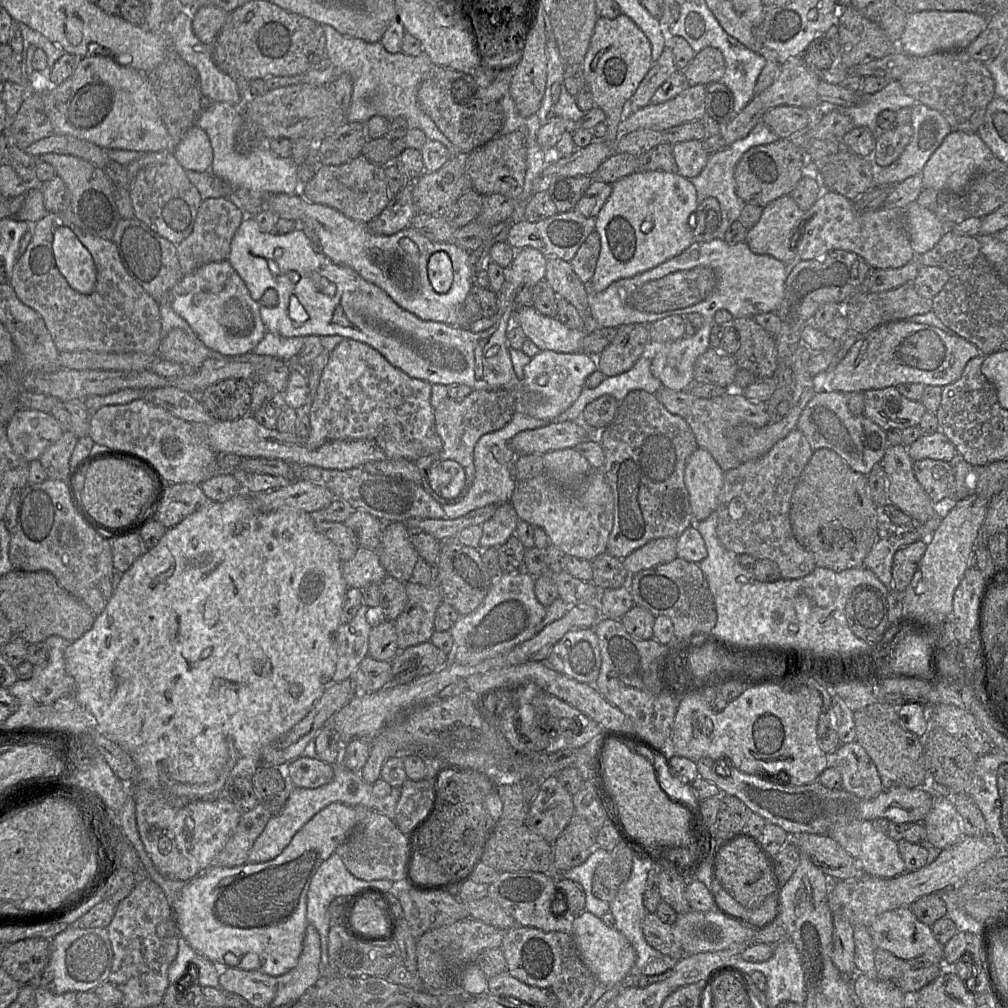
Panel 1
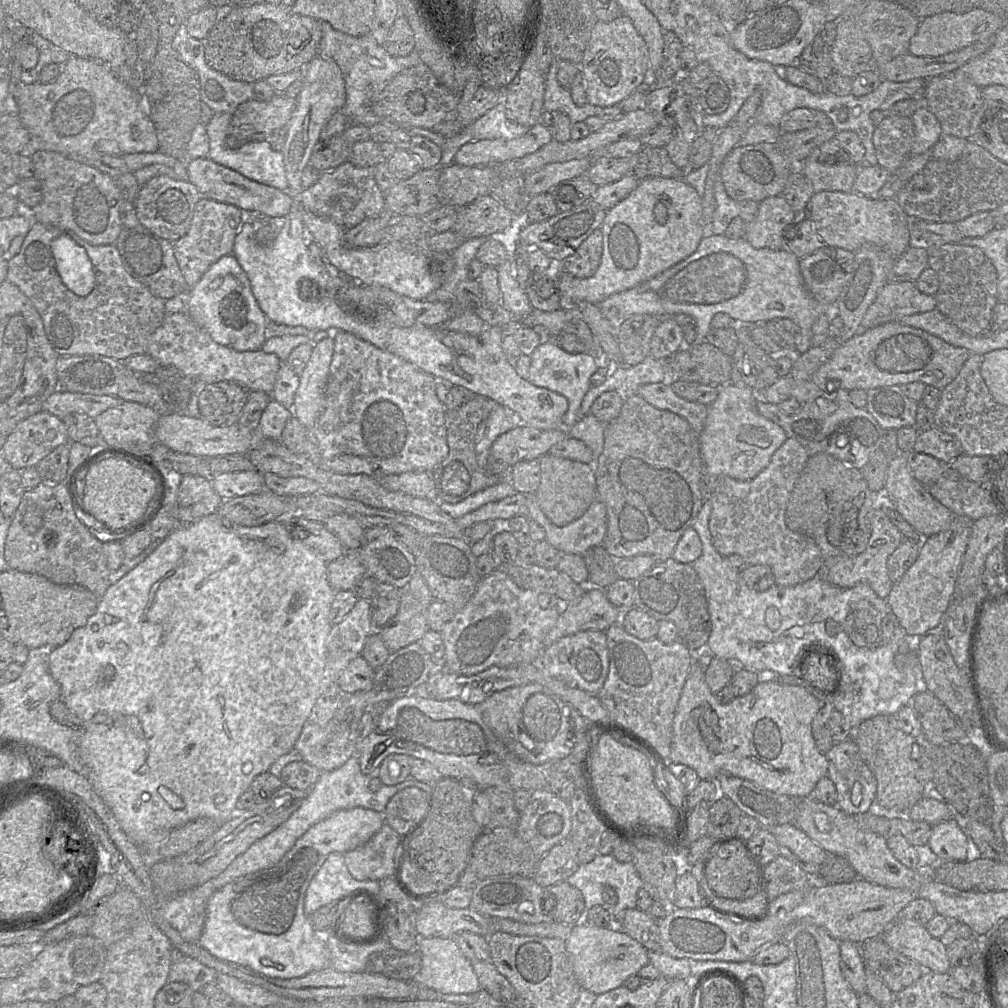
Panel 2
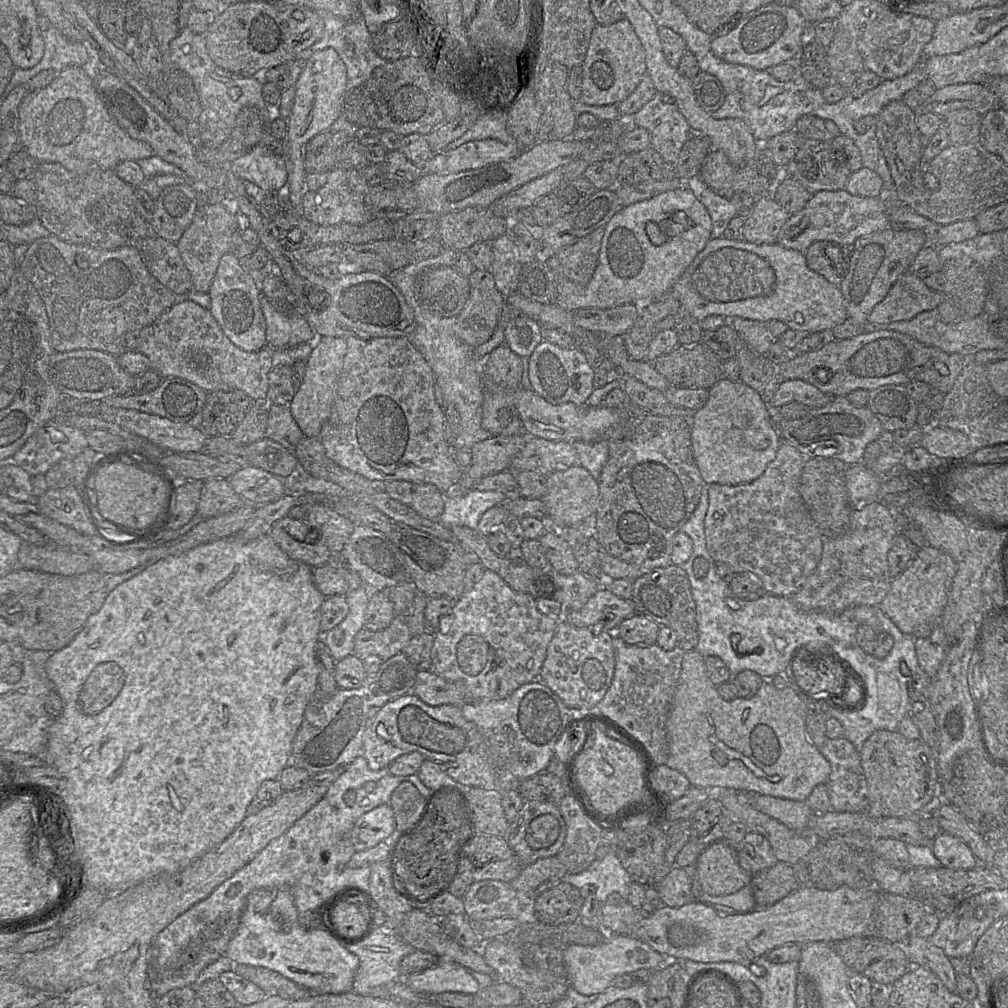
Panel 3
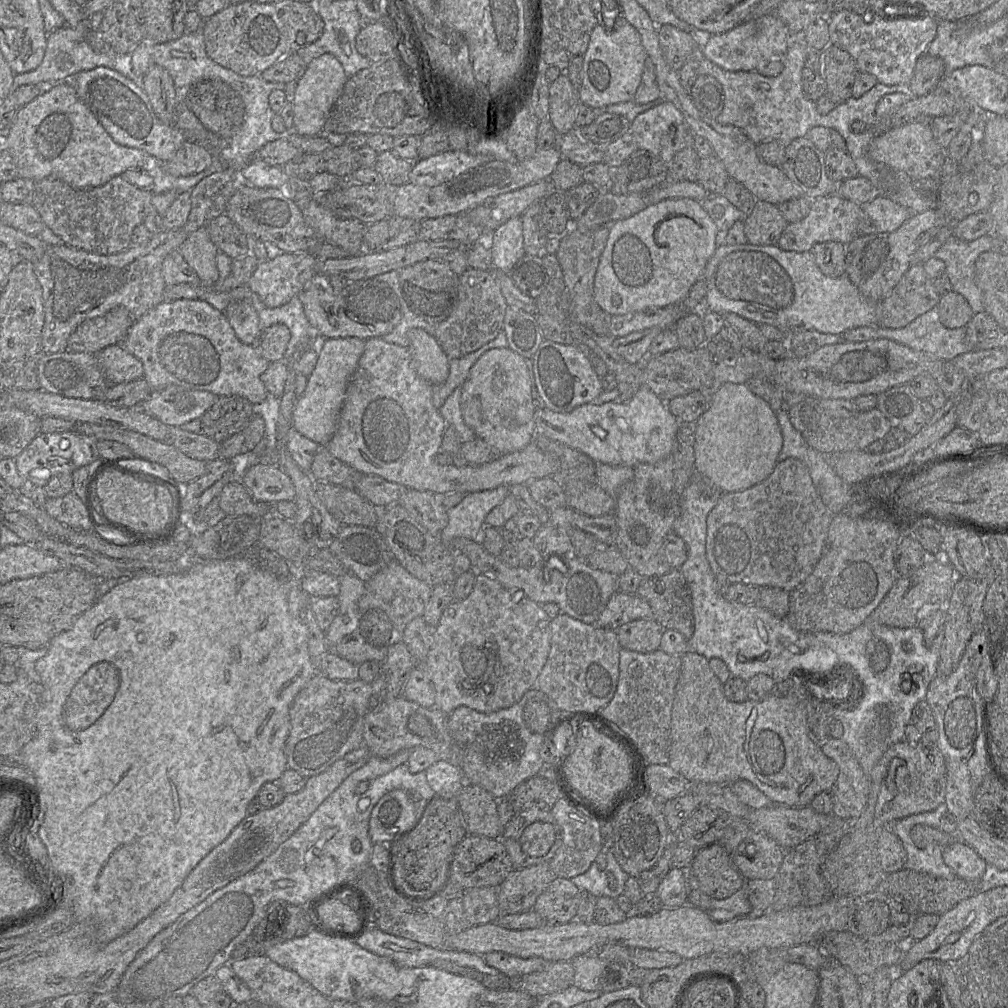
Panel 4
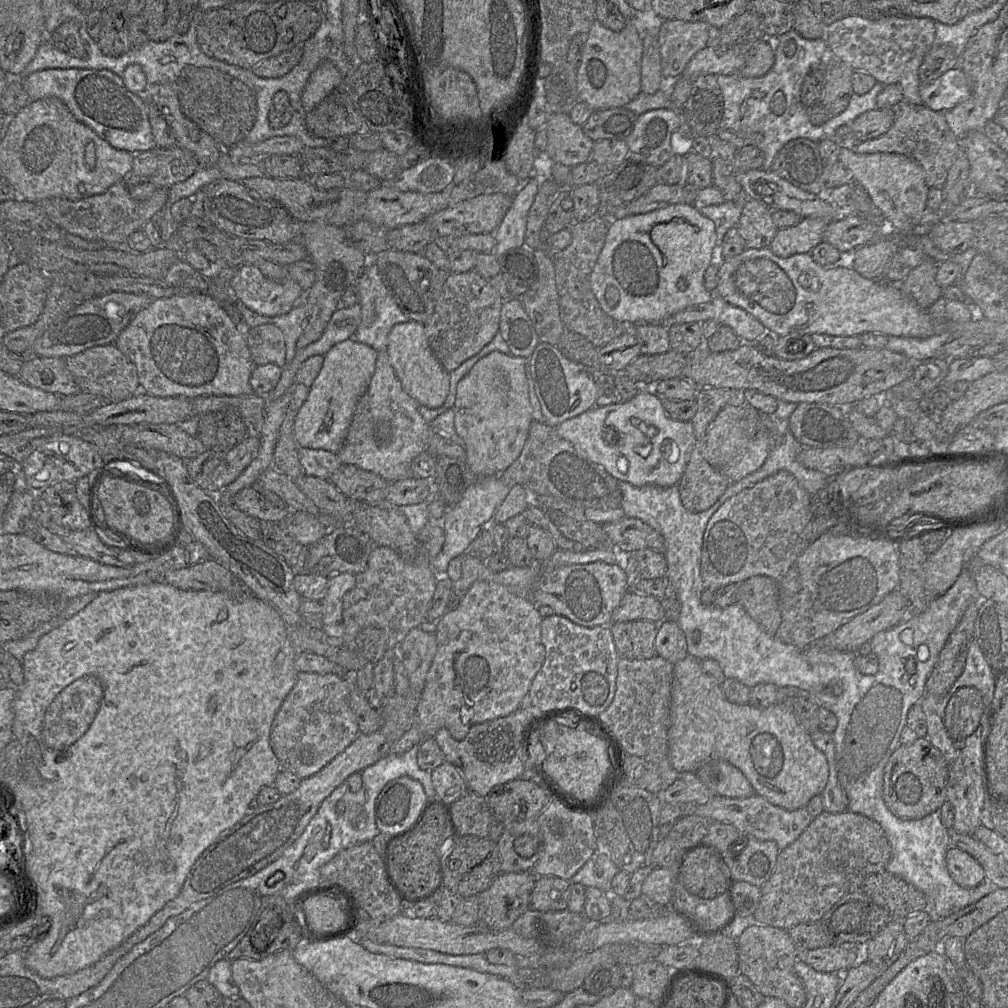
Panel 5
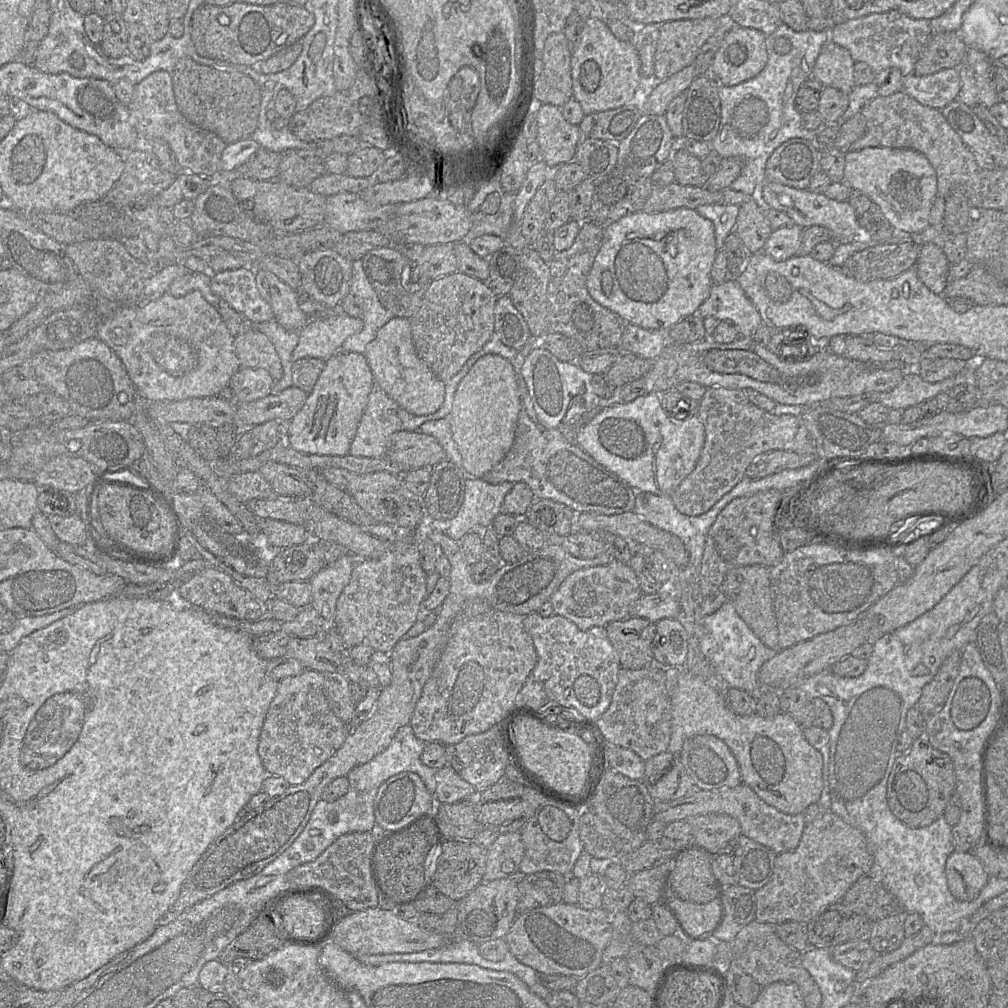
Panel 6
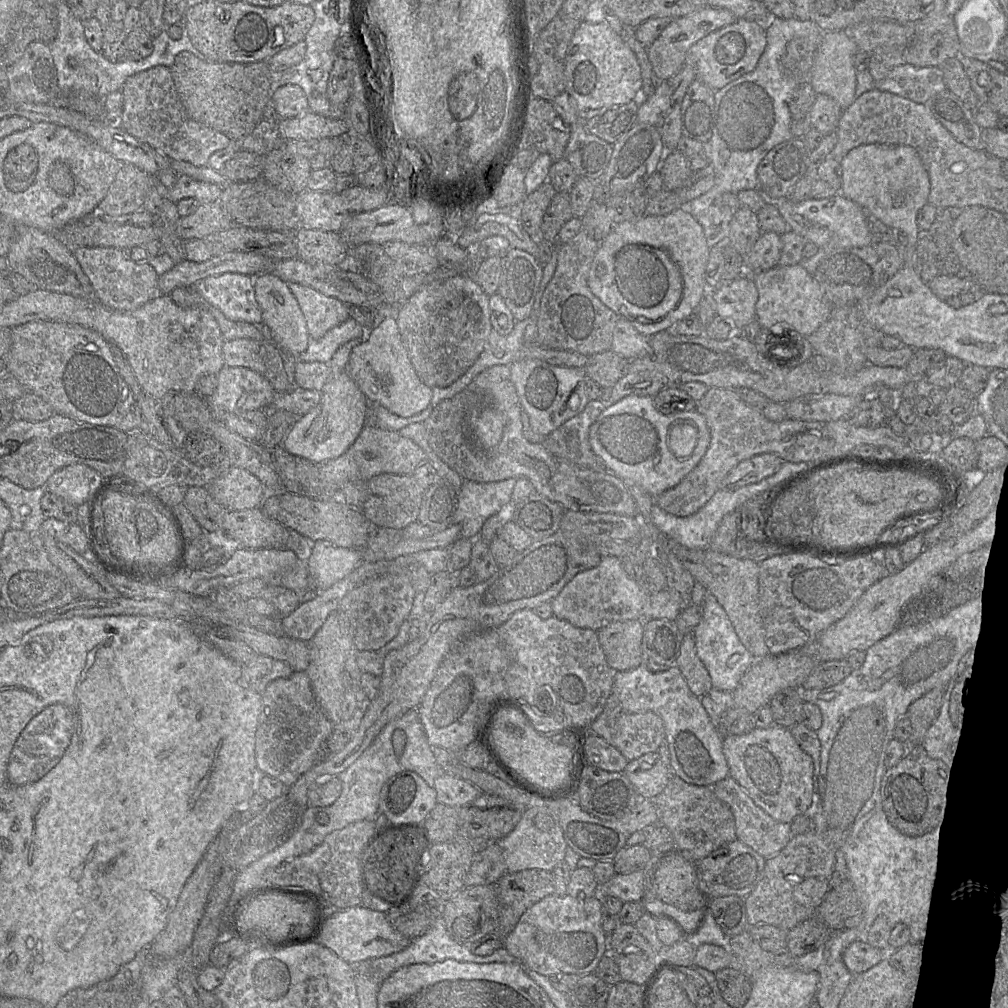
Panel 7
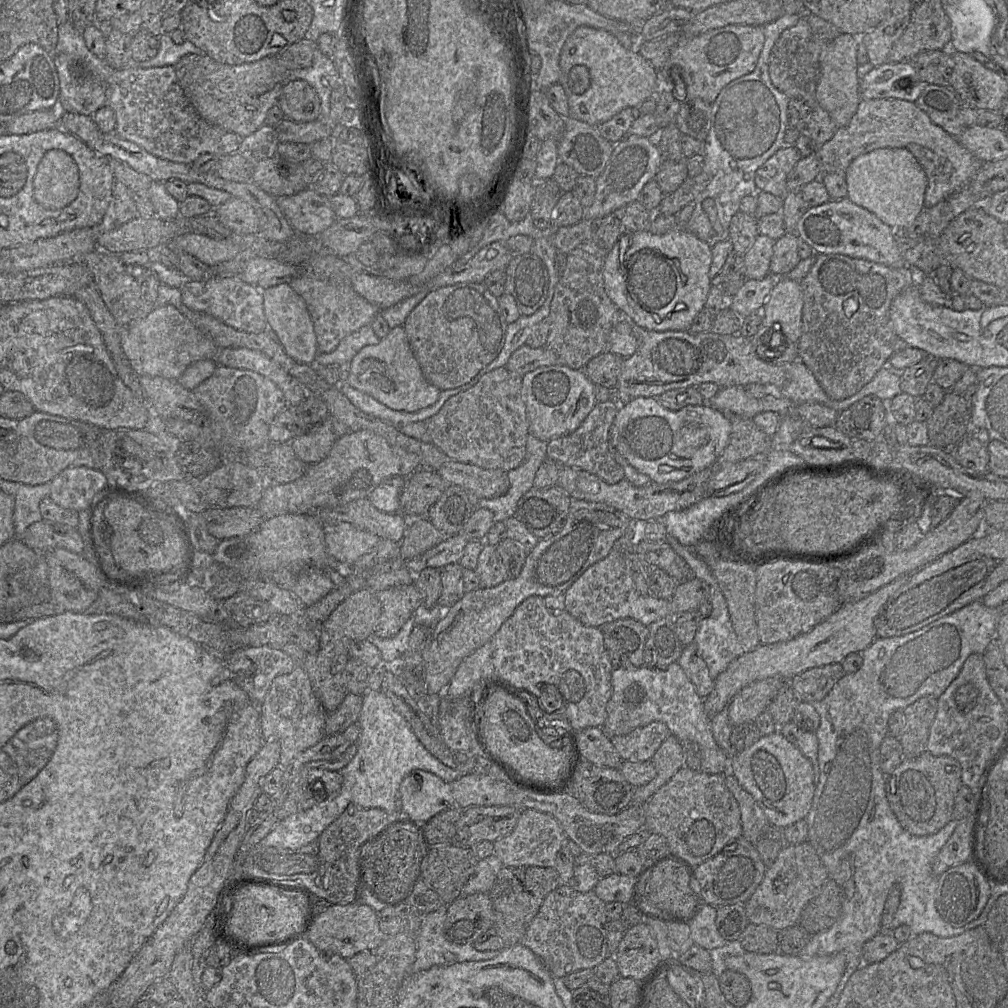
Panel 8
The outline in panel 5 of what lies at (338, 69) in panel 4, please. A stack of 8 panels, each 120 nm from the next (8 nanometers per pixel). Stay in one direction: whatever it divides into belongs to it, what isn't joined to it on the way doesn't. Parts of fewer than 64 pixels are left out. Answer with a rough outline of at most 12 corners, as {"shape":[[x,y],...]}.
{"shape":[[330,61],[310,75],[301,103],[306,114],[339,85]]}

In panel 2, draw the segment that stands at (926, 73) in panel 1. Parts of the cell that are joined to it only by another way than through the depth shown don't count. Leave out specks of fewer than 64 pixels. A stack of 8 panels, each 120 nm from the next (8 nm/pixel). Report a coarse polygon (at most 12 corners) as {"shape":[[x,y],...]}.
{"shape":[[962,74],[926,81],[944,134],[976,140],[986,107]]}

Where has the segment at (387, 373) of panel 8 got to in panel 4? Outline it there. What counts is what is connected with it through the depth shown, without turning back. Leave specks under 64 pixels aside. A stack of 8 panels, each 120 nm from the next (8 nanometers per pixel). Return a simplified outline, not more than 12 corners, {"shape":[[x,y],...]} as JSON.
{"shape":[[413,328],[408,339],[417,374],[433,386],[450,359],[435,337]]}

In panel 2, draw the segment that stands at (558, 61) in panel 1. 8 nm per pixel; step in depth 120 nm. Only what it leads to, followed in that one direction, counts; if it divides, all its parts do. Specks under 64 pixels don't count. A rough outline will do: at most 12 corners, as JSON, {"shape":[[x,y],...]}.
{"shape":[[554,58],[545,81],[544,110],[562,112],[571,123],[589,116],[621,117],[615,108],[574,103],[557,80]]}

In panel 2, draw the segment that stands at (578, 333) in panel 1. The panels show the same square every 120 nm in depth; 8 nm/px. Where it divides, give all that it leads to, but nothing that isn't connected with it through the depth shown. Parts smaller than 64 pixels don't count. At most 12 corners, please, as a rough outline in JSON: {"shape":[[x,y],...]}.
{"shape":[[513,262],[496,269],[501,305],[516,320],[534,308],[517,281]]}

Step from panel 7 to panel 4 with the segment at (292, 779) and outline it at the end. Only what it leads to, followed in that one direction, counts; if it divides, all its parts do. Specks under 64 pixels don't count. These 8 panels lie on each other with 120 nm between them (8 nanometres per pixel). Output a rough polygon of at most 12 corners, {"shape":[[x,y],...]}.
{"shape":[[316,673],[294,698],[287,768],[305,778],[364,745],[382,675]]}

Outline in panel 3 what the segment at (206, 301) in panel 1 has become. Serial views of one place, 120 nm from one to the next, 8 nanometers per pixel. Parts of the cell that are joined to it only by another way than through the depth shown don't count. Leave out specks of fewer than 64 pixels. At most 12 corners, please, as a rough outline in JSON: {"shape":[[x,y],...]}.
{"shape":[[224,254],[209,311],[245,352],[269,345],[258,279]]}

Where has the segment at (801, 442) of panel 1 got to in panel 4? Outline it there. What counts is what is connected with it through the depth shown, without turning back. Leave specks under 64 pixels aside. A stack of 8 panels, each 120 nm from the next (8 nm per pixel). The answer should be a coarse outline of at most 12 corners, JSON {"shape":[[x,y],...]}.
{"shape":[[795,458],[720,495],[705,555],[728,583],[791,591],[832,516]]}

